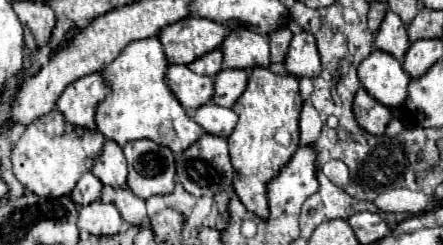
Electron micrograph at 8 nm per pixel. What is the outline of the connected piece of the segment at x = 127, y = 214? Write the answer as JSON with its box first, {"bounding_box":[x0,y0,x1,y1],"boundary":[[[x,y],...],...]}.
{"bounding_box":[102,186,148,226],"boundary":[[[104,186],[102,190],[102,202],[110,202],[118,208],[118,212],[122,214],[122,218],[132,224],[132,226],[138,226],[142,224],[148,214],[146,214],[146,206],[144,206],[144,200],[134,196],[128,188],[126,190],[114,190],[110,186]]]}

